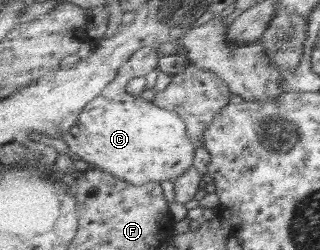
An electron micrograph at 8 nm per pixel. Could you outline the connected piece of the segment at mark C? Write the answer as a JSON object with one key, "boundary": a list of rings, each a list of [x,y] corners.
{"boundary":[[[143,47],[133,54],[117,76],[105,90],[92,100],[79,116],[76,124],[71,128],[71,132],[62,135],[64,142],[69,150],[82,160],[86,161],[91,167],[103,169],[113,173],[116,177],[128,180],[130,184],[139,185],[149,182],[174,182],[179,176],[183,176],[195,162],[195,152],[197,145],[189,139],[187,135],[187,123],[185,119],[175,111],[161,108],[153,101],[147,101],[141,95],[134,95],[127,91],[128,82],[135,77],[141,76],[157,68],[159,62],[159,52],[151,47]]]}

